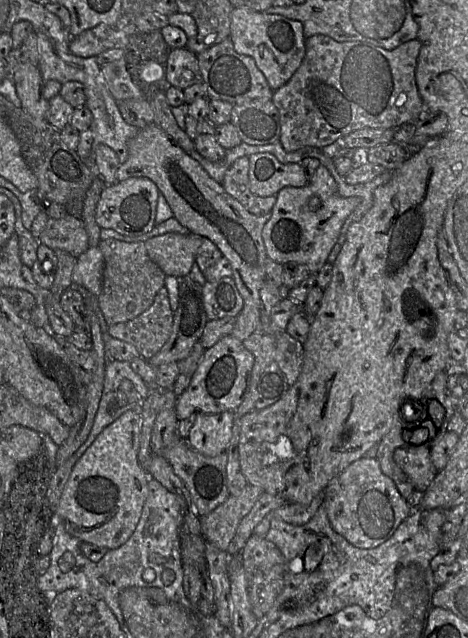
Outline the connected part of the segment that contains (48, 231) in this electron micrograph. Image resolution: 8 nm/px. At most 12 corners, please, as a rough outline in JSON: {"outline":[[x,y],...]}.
{"outline":[[48,218],[39,242],[79,257],[90,247],[83,221]]}

